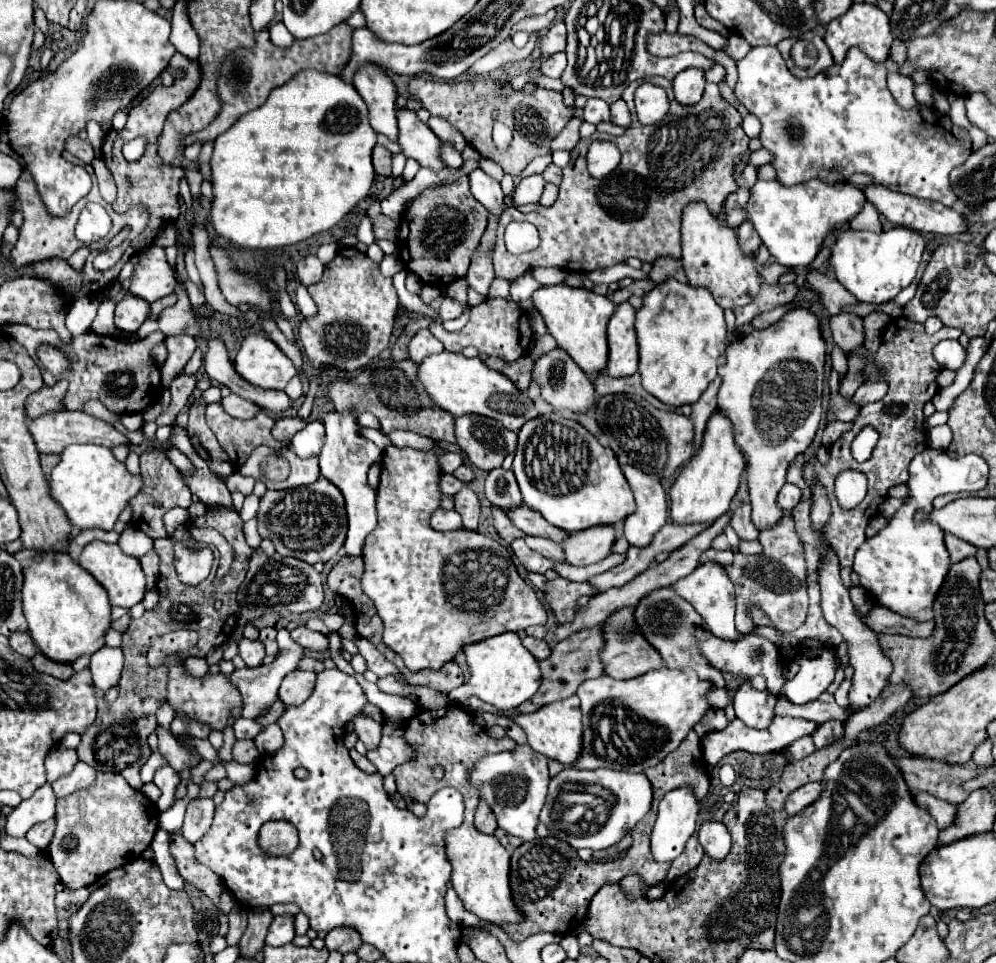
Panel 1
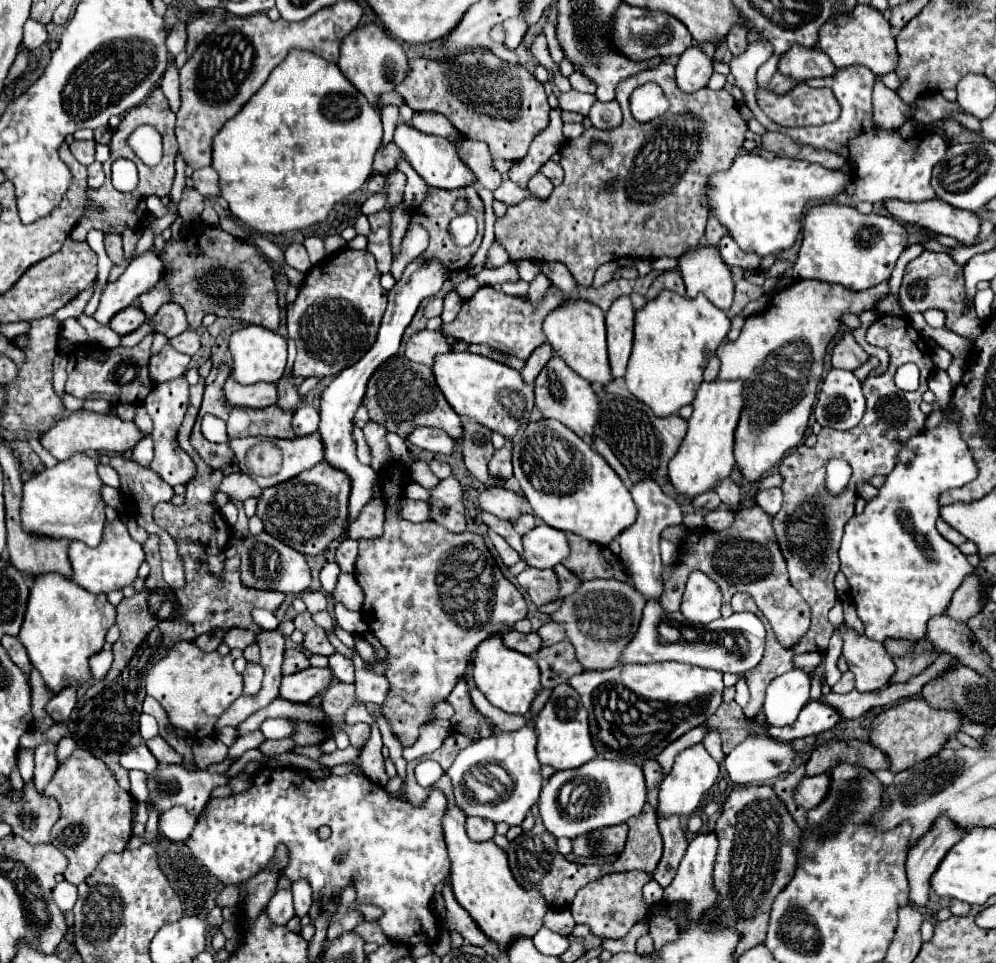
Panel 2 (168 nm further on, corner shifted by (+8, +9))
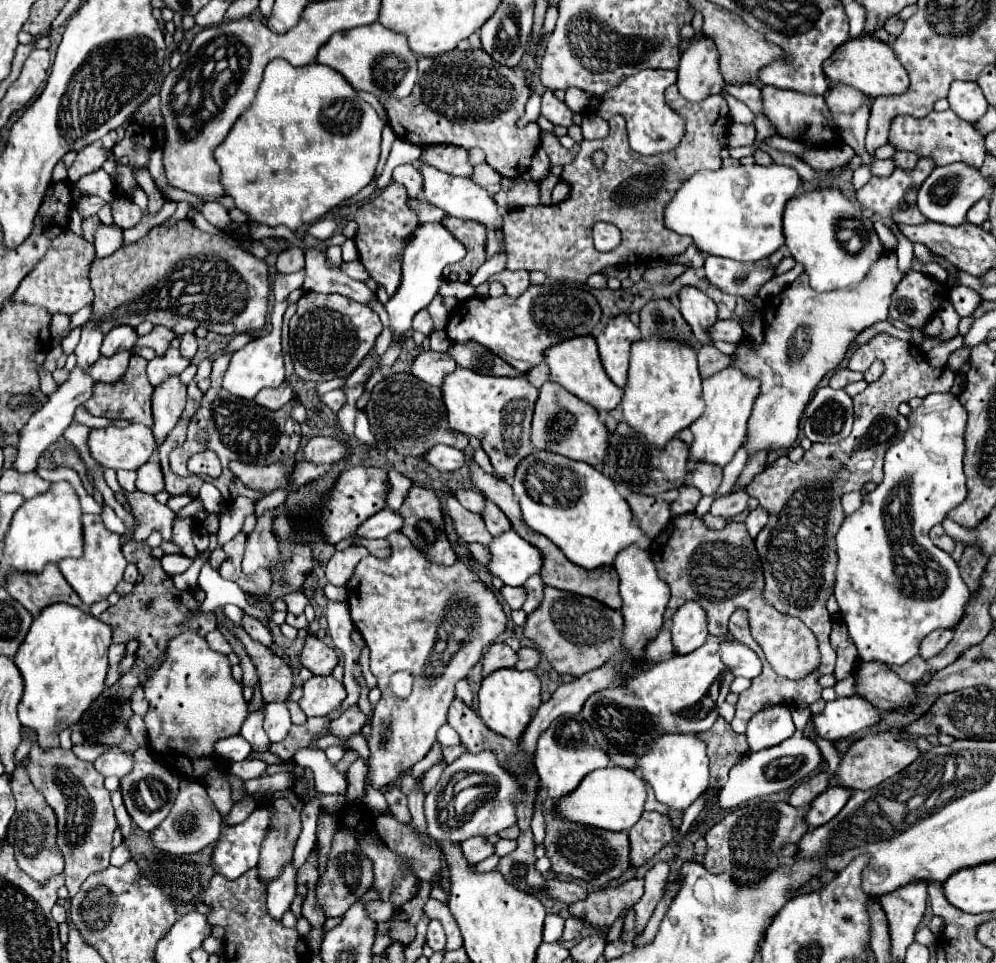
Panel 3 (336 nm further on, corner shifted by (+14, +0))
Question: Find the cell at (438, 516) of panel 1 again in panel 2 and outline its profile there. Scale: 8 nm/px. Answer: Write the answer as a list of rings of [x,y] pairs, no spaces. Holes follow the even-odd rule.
[[[405,499],[403,507],[401,507],[401,515],[413,523],[421,523],[421,521],[431,521],[431,507],[427,501],[413,501],[413,499]]]

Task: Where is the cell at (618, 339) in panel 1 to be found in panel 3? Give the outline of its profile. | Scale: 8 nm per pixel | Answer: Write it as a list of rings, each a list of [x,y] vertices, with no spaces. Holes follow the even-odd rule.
[[[617,316],[595,340],[607,376],[619,388],[625,388],[629,368],[629,348],[633,342],[641,340],[639,328],[629,320],[629,316]]]

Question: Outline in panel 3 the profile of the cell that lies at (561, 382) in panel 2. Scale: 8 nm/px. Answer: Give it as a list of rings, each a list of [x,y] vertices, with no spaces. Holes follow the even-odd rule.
[[[547,382],[541,386],[531,430],[531,442],[537,450],[549,450],[569,460],[579,460],[589,466],[599,466],[605,462],[605,448],[609,448],[607,436],[609,432],[605,424],[599,420],[599,414],[593,406],[579,400],[577,396],[573,396],[555,382]]]

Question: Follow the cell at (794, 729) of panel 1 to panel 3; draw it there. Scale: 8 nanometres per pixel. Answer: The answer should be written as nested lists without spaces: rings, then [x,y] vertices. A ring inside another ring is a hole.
[[[863,696],[837,698],[833,702],[827,702],[823,714],[813,716],[815,732],[829,742],[837,742],[839,738],[851,736],[867,726],[877,724],[879,720],[879,710]]]

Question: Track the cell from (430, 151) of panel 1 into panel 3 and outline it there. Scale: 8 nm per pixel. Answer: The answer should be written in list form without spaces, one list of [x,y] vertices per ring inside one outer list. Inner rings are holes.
[[[421,164],[421,174],[425,180],[423,198],[429,204],[445,210],[449,216],[455,216],[461,220],[473,220],[473,222],[483,224],[485,228],[499,230],[503,226],[503,218],[499,214],[495,200],[491,198],[491,194],[485,188],[477,186],[471,178],[455,178],[455,176],[449,176],[449,174],[445,174],[445,172],[437,170],[435,166],[429,166],[429,164]]]

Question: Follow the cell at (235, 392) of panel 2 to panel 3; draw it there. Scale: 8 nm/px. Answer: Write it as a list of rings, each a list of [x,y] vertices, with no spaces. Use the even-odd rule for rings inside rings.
[[[283,382],[277,388],[265,388],[255,396],[255,402],[261,404],[263,408],[269,408],[269,410],[279,410],[291,400],[293,400],[293,388],[289,382]]]

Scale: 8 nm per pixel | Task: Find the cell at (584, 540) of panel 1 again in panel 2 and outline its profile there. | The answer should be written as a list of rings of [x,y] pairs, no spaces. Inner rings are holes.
[[[539,525],[529,535],[525,535],[523,547],[525,547],[523,559],[527,561],[529,567],[537,569],[555,567],[571,553],[567,533],[547,525]]]

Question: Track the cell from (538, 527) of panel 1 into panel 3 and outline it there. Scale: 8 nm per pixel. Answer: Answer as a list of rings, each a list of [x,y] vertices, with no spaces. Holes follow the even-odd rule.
[[[457,488],[455,490],[457,500],[461,502],[461,506],[465,506],[471,512],[481,512],[483,510],[483,494],[477,490],[467,490],[467,488]]]

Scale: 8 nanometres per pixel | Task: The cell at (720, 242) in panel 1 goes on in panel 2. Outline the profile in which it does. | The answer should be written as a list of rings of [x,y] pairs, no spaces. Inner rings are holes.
[[[697,245],[685,251],[679,257],[679,271],[683,275],[689,297],[703,293],[715,307],[723,311],[731,307],[735,281],[727,263],[719,259],[717,247]]]

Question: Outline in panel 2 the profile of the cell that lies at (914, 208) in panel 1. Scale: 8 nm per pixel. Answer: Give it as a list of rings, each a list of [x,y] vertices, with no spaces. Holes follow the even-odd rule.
[[[899,199],[883,201],[883,207],[901,223],[911,223],[935,231],[939,235],[949,235],[965,245],[973,245],[979,235],[979,219],[971,211],[955,209],[943,199],[933,199],[927,203],[903,203]]]

